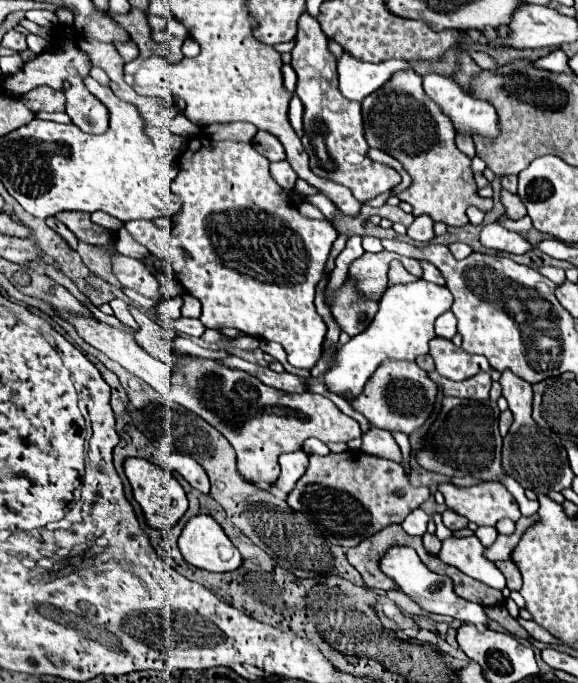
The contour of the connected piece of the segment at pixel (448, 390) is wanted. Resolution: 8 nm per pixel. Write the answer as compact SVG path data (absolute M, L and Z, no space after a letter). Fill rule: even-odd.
M437 372L429 374L441 388L445 396L455 396L455 398L469 398L469 400L487 400L489 390L491 390L491 376L489 372L481 372L465 382L451 382Z

